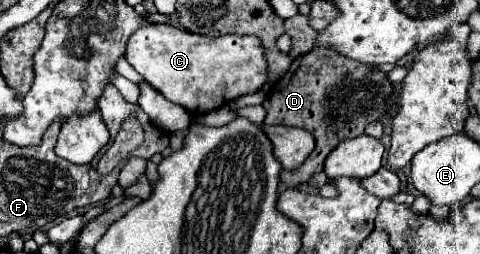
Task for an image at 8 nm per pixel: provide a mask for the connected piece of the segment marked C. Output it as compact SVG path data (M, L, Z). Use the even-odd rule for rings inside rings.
M150 23L132 34L126 60L154 90L170 102L184 106L190 114L206 114L230 100L258 92L266 82L268 70L264 48L256 36L226 34L212 38L161 23ZM222 60L236 60L240 66L236 66L236 72L232 74L230 66L228 70L216 66L216 62L220 64Z

